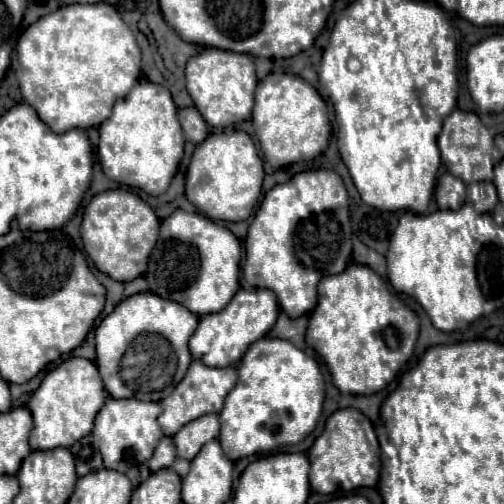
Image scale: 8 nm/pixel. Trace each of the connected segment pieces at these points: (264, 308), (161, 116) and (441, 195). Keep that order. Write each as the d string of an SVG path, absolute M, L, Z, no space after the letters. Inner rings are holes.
M241 288L221 312L199 318L199 326L189 340L189 350L193 358L201 360L207 366L215 366L215 368L231 366L241 360L249 344L263 338L275 326L277 314L279 314L279 306L277 306L277 296L273 292L269 292L267 288L257 288L257 290Z
M139 80L129 96L117 100L113 114L99 126L99 162L103 174L119 184L135 186L147 194L159 196L167 190L183 158L183 130L177 120L177 106L169 88Z
M443 174L435 188L435 200L441 210L457 210L465 202L465 182L453 174Z

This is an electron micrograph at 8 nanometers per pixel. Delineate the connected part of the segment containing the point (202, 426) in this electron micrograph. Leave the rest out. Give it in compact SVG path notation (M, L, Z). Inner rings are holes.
M205 414L197 420L191 420L173 436L173 442L177 446L177 456L185 460L193 460L193 456L197 456L201 446L217 436L219 436L217 414Z

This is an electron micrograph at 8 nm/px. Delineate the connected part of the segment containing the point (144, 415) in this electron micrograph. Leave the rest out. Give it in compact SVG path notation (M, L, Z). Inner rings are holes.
M107 398L103 408L97 412L95 428L93 428L93 440L103 456L105 468L127 472L131 466L143 464L151 458L153 448L157 446L159 438L163 436L157 416L161 414L159 402L141 402L141 400L117 400Z

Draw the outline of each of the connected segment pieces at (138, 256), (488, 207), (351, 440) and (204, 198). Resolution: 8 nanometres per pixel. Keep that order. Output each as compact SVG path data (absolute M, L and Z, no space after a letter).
M117 188L105 190L91 198L85 206L81 222L81 240L85 252L93 260L99 272L119 282L129 282L147 270L149 254L155 248L159 236L159 218L153 208L143 202L137 194Z
M471 182L467 184L467 194L477 213L489 213L497 204L497 192L493 182Z
M355 408L333 412L307 456L311 462L309 484L319 494L333 494L337 490L351 492L355 488L375 487L379 482L381 461L377 436L369 419Z
M235 130L231 134L209 134L191 156L185 178L185 196L193 206L197 206L197 210L207 214L207 218L211 220L241 222L251 216L261 196L263 174L263 162L247 132Z

